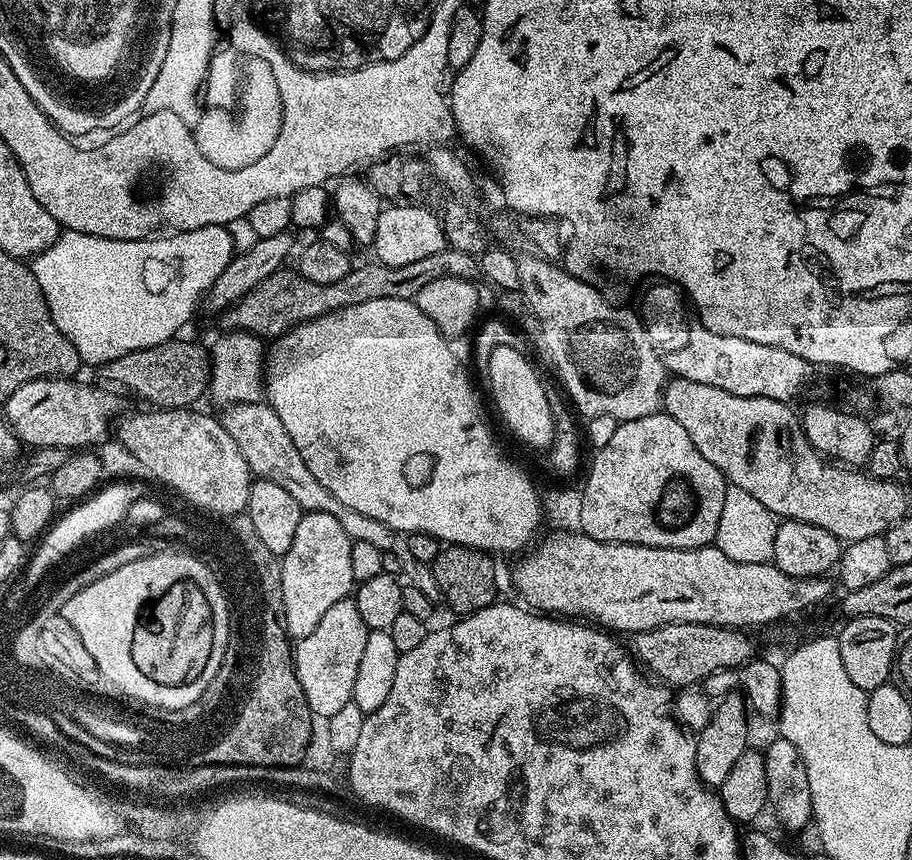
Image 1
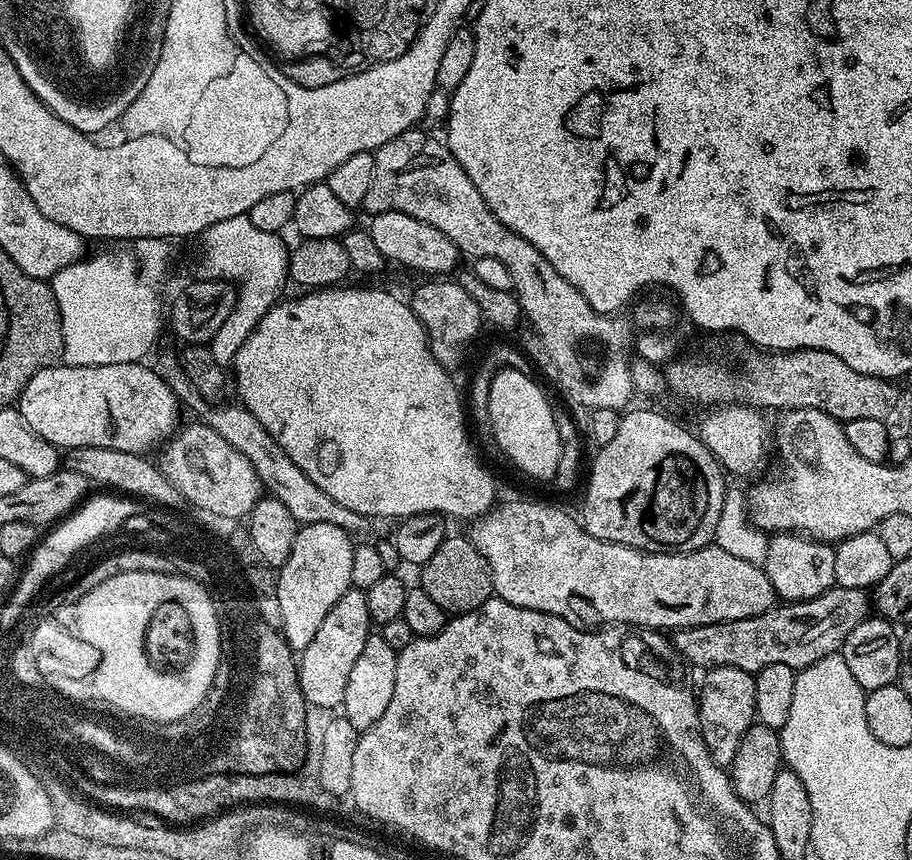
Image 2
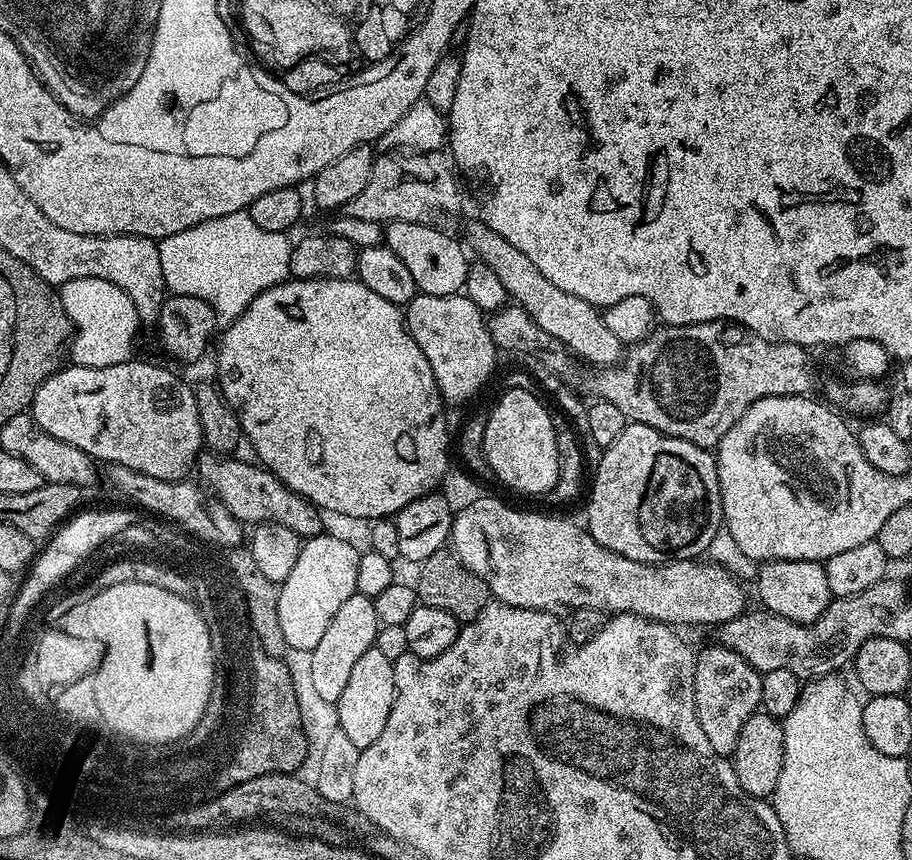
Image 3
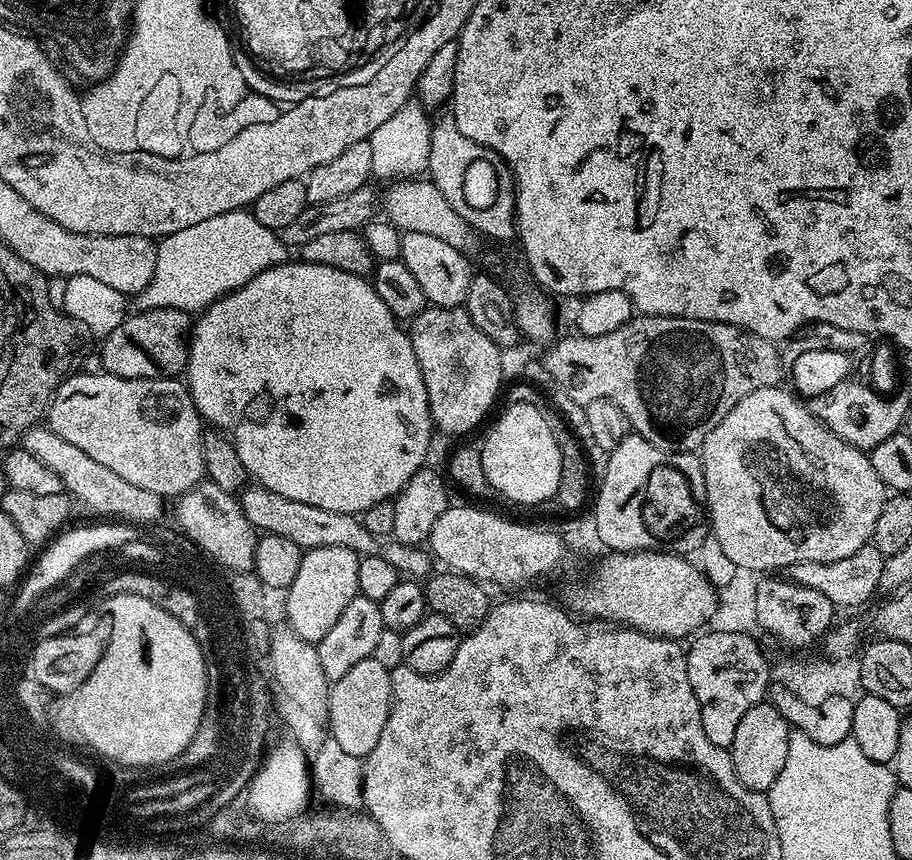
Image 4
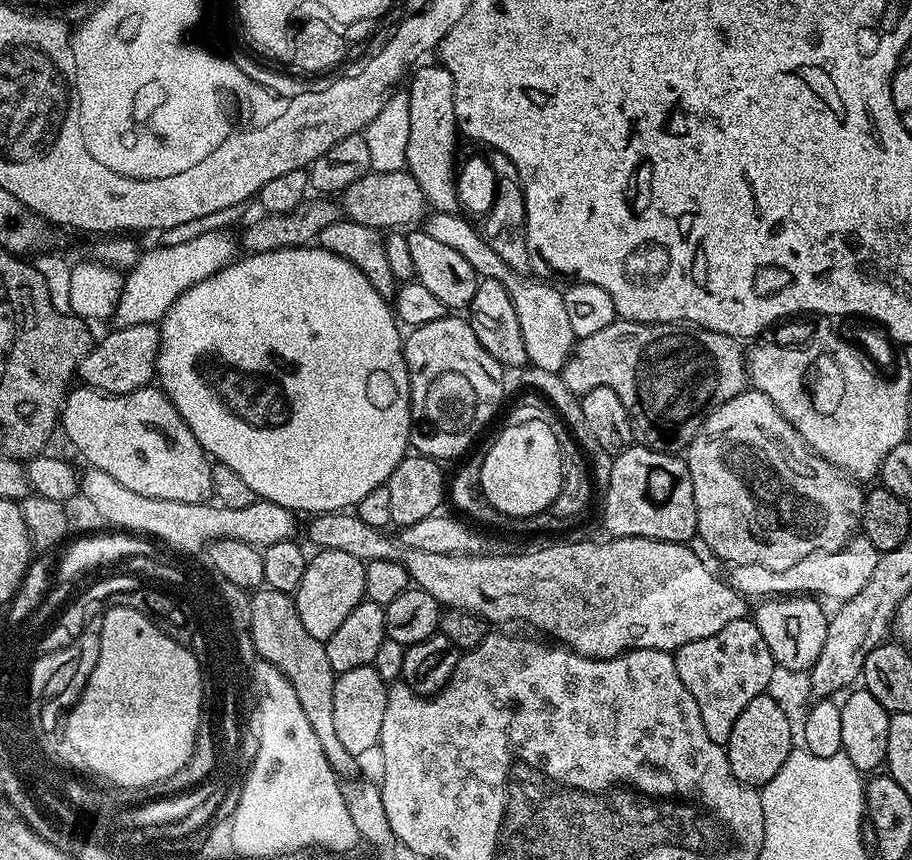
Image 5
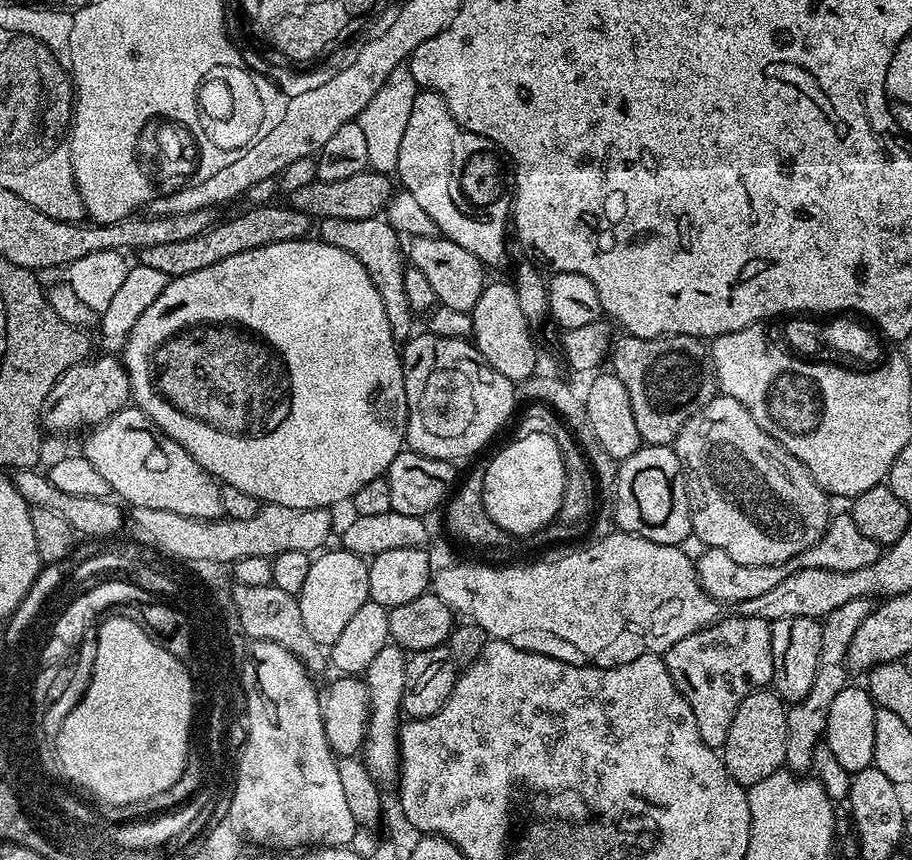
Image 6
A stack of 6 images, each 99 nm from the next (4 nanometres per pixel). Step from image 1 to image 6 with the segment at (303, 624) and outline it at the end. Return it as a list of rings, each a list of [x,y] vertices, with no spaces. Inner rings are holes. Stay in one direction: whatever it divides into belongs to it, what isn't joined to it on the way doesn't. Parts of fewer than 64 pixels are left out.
[[[343,550],[328,551],[321,551],[313,559],[308,577],[298,597],[302,610],[302,622],[310,638],[314,638],[314,642],[325,646],[338,642],[342,629],[350,622],[351,616],[369,600],[368,591],[370,590],[369,561],[365,557]]]

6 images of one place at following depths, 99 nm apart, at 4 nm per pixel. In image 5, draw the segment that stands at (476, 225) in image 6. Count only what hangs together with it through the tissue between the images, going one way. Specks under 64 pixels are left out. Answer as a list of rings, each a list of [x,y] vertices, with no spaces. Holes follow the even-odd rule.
[[[439,62],[419,68],[411,73],[412,81],[410,76],[407,81],[409,84],[406,84],[410,102],[410,142],[406,142],[408,151],[406,171],[416,179],[418,186],[424,191],[425,201],[435,211],[455,212],[458,208],[456,200],[458,129],[454,114],[454,78],[450,78],[450,70],[446,70]]]

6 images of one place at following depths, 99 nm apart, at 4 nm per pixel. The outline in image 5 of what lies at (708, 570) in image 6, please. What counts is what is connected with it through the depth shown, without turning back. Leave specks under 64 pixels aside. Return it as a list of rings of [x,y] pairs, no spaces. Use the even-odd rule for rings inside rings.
[[[857,534],[846,546],[842,546],[842,550],[823,554],[815,552],[802,558],[802,562],[794,562],[794,566],[786,566],[786,570],[766,570],[766,566],[733,564],[727,569],[726,579],[732,589],[745,598],[783,598],[795,594],[815,594],[820,598],[829,596],[835,602],[843,602],[854,598],[854,594],[863,590],[866,581],[874,574],[874,566],[878,566],[880,554],[863,534]]]

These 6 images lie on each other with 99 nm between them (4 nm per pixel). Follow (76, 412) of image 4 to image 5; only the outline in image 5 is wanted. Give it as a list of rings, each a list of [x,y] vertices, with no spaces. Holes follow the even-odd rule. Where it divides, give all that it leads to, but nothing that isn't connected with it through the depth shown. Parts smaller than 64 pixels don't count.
[[[73,387],[64,397],[62,432],[64,428],[69,442],[88,459],[91,467],[106,470],[106,474],[122,482],[126,490],[146,494],[146,498],[166,498],[170,502],[191,504],[203,504],[213,499],[210,457],[159,387],[139,388],[125,396],[110,396],[94,388],[79,387]]]

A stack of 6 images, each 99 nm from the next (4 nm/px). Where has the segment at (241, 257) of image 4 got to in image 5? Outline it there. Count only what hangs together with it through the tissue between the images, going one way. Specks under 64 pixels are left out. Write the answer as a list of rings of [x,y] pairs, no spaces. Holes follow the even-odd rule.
[[[212,230],[186,242],[143,251],[140,260],[125,275],[122,294],[113,316],[115,327],[156,324],[182,293],[231,264],[237,255],[236,248],[238,252],[237,241],[235,244],[228,233]]]

